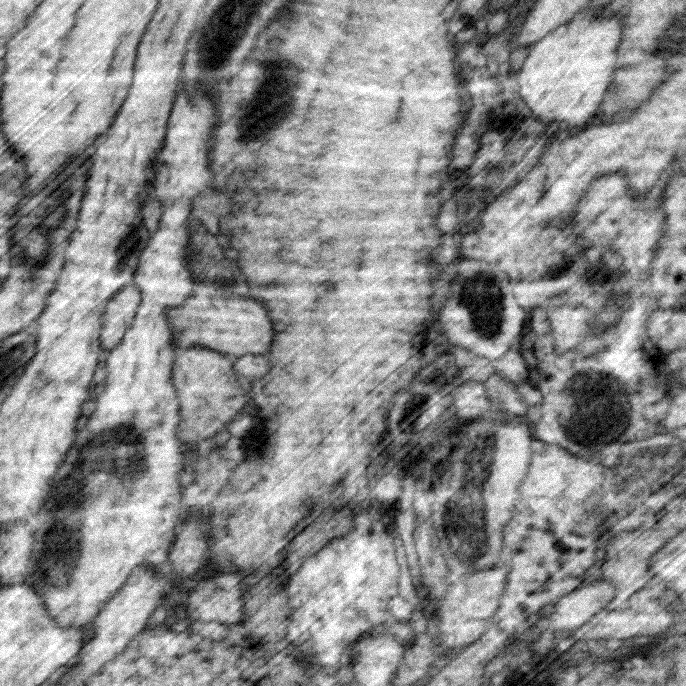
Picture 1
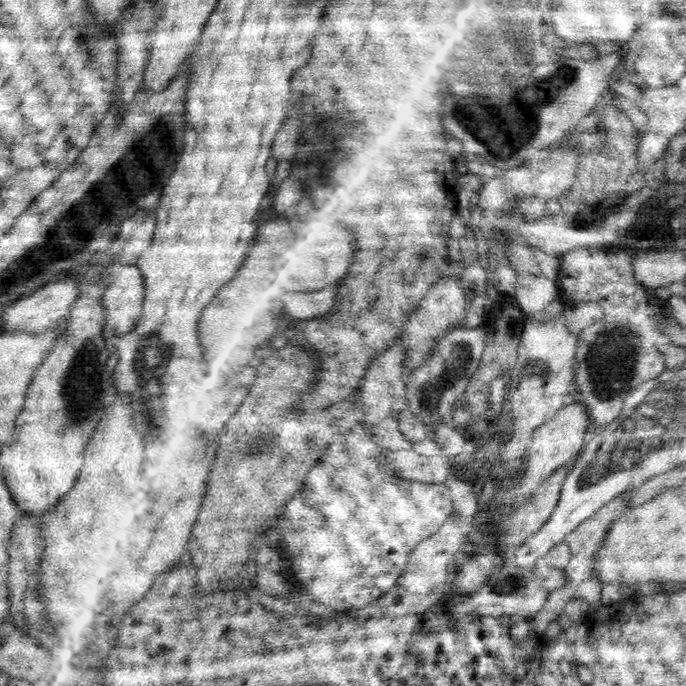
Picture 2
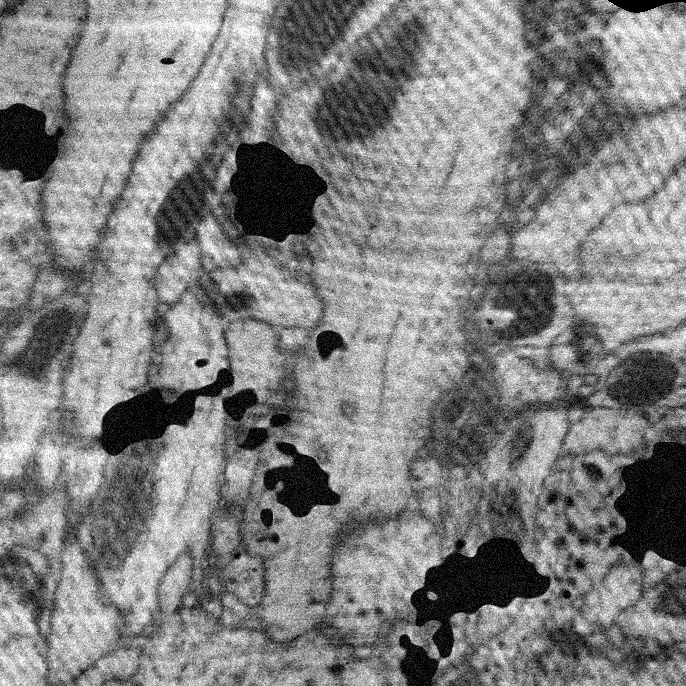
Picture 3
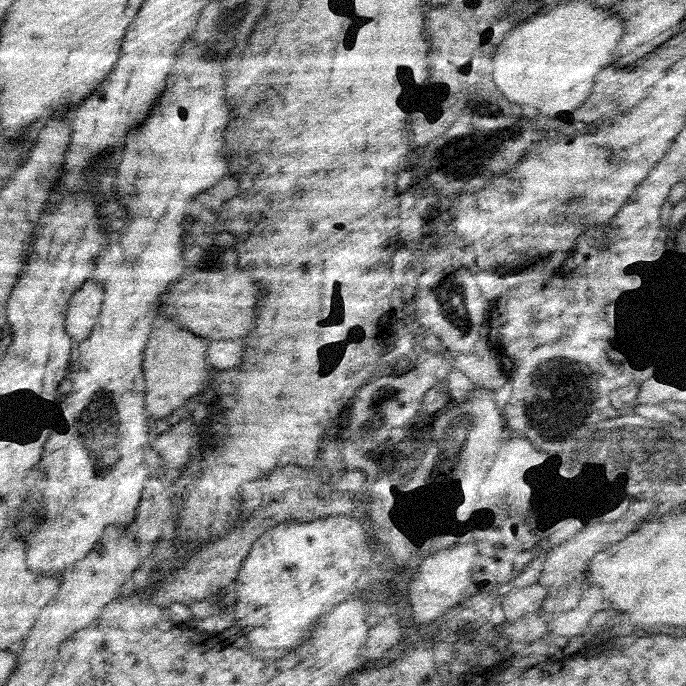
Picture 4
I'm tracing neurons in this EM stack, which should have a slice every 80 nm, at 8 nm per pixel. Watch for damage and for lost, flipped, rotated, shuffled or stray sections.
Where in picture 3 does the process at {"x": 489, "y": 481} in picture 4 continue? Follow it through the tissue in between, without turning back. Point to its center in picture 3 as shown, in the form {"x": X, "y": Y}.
{"x": 618, "y": 430}

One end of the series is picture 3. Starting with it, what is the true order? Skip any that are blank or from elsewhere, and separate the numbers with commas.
3, 1, 4, 2

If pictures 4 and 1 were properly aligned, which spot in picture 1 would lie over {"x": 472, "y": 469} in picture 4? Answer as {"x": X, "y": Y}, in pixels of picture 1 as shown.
{"x": 506, "y": 481}

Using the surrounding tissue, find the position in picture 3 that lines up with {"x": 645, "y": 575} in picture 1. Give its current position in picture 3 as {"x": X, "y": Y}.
{"x": 666, "y": 569}

